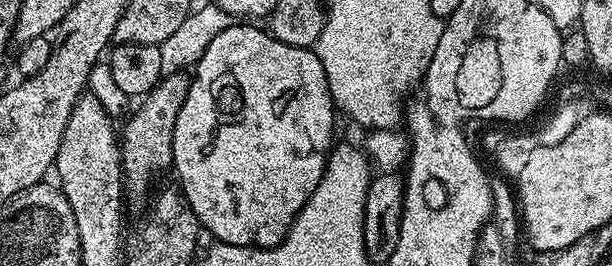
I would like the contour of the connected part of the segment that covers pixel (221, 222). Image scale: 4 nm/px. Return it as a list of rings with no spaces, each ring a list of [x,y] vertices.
[[[234,22],[202,54],[202,58],[194,65],[194,75],[191,77],[192,85],[186,94],[186,102],[182,102],[182,110],[178,110],[178,122],[174,130],[174,154],[172,155],[172,168],[180,179],[179,191],[188,206],[195,214],[197,220],[205,229],[208,228],[216,235],[215,239],[221,244],[237,244],[238,246],[251,246],[254,248],[274,248],[284,241],[285,236],[296,221],[296,215],[304,209],[304,204],[314,194],[318,182],[324,173],[324,166],[328,162],[330,149],[333,147],[332,123],[337,113],[334,111],[332,95],[326,82],[326,70],[322,62],[316,57],[311,47],[299,48],[280,42],[263,27],[255,28],[252,22]]]

